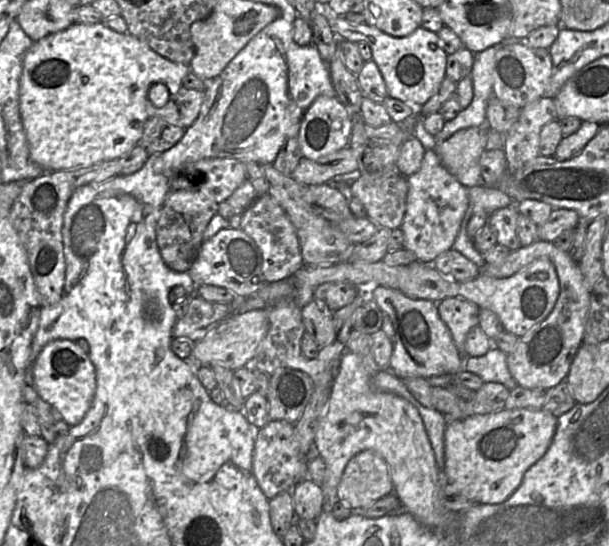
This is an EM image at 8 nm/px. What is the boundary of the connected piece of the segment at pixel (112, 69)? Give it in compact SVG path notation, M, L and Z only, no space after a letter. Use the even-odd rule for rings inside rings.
M103 22L95 24L74 23L65 30L50 34L34 42L23 58L19 90L20 113L29 143L32 161L41 166L46 172L55 172L88 167L100 162L120 159L135 146L139 145L139 141L143 136L145 123L149 119L146 106L151 86L156 83L165 84L170 96L176 95L183 86L184 78L190 71L189 65L172 62L154 52L144 41L129 33L116 32Z

